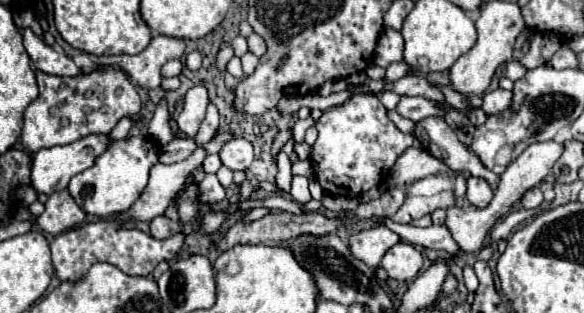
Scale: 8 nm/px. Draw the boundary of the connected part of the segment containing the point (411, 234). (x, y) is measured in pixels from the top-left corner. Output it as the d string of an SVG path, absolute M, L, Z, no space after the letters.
M372 217L372 221L378 225L386 225L394 233L398 233L400 239L404 239L412 245L420 245L426 249L444 249L448 253L460 253L460 247L454 243L446 225L430 225L430 227L422 229L422 227L402 225L402 223L390 221L388 217Z

